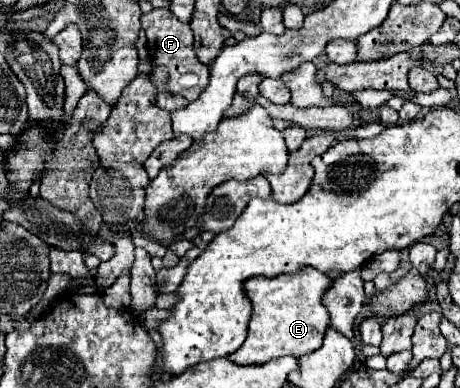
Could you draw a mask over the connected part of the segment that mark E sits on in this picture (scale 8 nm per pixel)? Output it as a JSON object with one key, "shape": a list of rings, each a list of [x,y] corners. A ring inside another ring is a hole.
{"shape":[[[303,267],[295,273],[285,273],[277,277],[251,277],[245,281],[245,291],[251,299],[253,313],[249,321],[249,333],[245,343],[229,355],[231,361],[239,365],[261,365],[271,359],[285,355],[301,357],[321,347],[321,341],[331,325],[327,307],[321,297],[333,285],[333,279],[327,273],[317,271],[315,267]]]}

